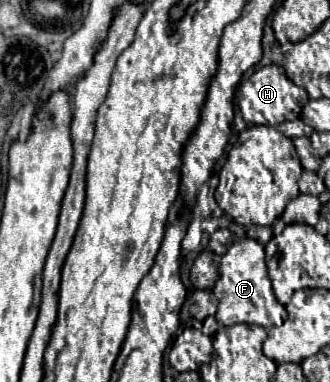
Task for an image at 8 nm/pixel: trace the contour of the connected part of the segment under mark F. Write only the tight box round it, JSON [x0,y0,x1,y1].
[213,239,286,327]

